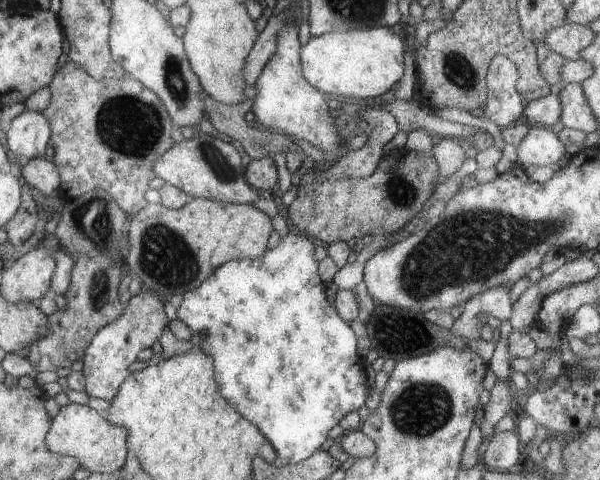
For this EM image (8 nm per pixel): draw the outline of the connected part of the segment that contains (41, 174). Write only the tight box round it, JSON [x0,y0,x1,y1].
[22,155,62,196]

